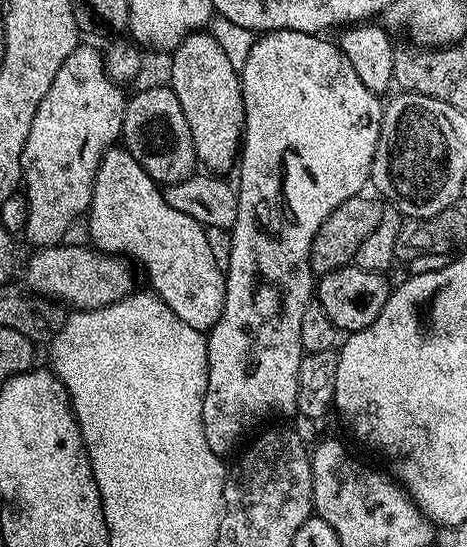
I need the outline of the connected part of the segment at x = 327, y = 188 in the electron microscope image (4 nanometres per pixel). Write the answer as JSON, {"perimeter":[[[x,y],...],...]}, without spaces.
{"perimeter":[[[271,30],[271,31],[269,31],[269,32],[266,32],[266,33],[263,33],[263,34],[262,34],[262,35],[261,35],[261,36],[258,36],[258,37],[255,37],[255,40],[254,40],[254,43],[253,43],[253,44],[252,44],[252,52],[251,52],[251,54],[250,54],[250,55],[249,55],[249,56],[248,56],[248,60],[247,60],[247,61],[246,61],[246,62],[245,62],[245,64],[244,64],[244,68],[243,68],[243,69],[242,69],[242,70],[241,70],[241,71],[240,71],[240,77],[241,77],[241,79],[242,79],[242,99],[243,99],[243,100],[244,100],[244,116],[245,116],[245,117],[246,117],[246,128],[245,128],[245,131],[244,131],[244,133],[243,133],[243,135],[242,135],[242,140],[241,140],[241,143],[240,143],[240,157],[239,157],[239,158],[238,158],[238,159],[237,159],[237,162],[236,162],[236,175],[237,175],[237,174],[238,174],[238,182],[237,182],[237,181],[236,181],[236,189],[237,189],[237,192],[238,192],[238,207],[237,207],[237,208],[236,208],[236,224],[235,224],[235,225],[234,225],[234,228],[233,228],[233,230],[231,230],[231,231],[229,231],[229,235],[230,235],[230,263],[228,263],[228,264],[227,264],[227,266],[225,266],[225,267],[224,267],[224,273],[225,273],[225,276],[226,276],[226,295],[225,295],[225,296],[224,296],[224,312],[223,312],[223,313],[222,313],[222,315],[221,315],[221,316],[220,316],[220,320],[219,320],[219,321],[218,321],[218,322],[217,322],[217,324],[215,324],[215,325],[214,325],[214,327],[213,327],[213,328],[211,328],[211,330],[209,330],[209,332],[208,332],[208,337],[207,337],[207,340],[206,340],[206,351],[207,351],[207,352],[208,352],[208,384],[207,384],[207,385],[206,385],[206,391],[205,391],[205,392],[204,392],[204,400],[203,400],[203,401],[202,401],[202,423],[203,423],[203,424],[204,424],[204,440],[208,440],[208,448],[212,448],[212,452],[216,452],[216,453],[217,453],[217,454],[219,454],[219,455],[220,455],[220,456],[226,456],[226,453],[228,453],[228,452],[229,452],[229,450],[230,450],[230,449],[232,449],[232,448],[233,448],[233,446],[234,446],[234,445],[236,445],[236,444],[237,444],[237,442],[238,442],[238,441],[240,441],[240,440],[241,440],[241,438],[242,438],[242,437],[244,437],[244,436],[245,436],[245,434],[246,434],[246,433],[248,433],[248,432],[249,432],[249,430],[250,430],[250,429],[252,429],[252,428],[253,428],[253,426],[258,426],[258,425],[259,425],[259,426],[258,426],[258,427],[261,427],[261,426],[262,426],[262,425],[263,425],[263,424],[266,424],[266,423],[262,423],[262,424],[261,424],[261,422],[266,422],[266,421],[268,421],[268,420],[269,420],[269,418],[286,418],[286,417],[288,417],[288,416],[289,416],[289,414],[292,414],[292,416],[294,416],[294,415],[297,415],[297,414],[298,414],[298,373],[299,373],[299,372],[300,372],[300,364],[301,364],[301,363],[302,363],[302,356],[303,356],[303,353],[304,353],[304,351],[303,351],[303,349],[302,349],[302,345],[301,345],[301,344],[300,344],[300,324],[301,324],[301,323],[302,323],[302,321],[303,321],[303,320],[304,320],[304,312],[305,312],[305,311],[306,311],[306,310],[307,310],[307,308],[308,308],[308,307],[309,307],[309,306],[310,306],[310,305],[312,305],[312,295],[313,295],[313,294],[314,294],[314,293],[315,293],[315,290],[316,290],[316,275],[315,275],[315,273],[314,273],[314,269],[313,269],[313,268],[311,268],[311,266],[310,266],[310,249],[311,249],[311,248],[312,248],[312,240],[316,240],[316,232],[320,232],[320,224],[324,224],[324,220],[328,220],[328,216],[332,216],[332,212],[336,212],[336,208],[340,208],[340,204],[344,204],[344,200],[348,200],[348,199],[349,199],[349,198],[356,198],[356,197],[359,197],[359,195],[361,195],[361,194],[362,194],[362,193],[363,193],[363,191],[365,191],[365,190],[362,190],[362,189],[364,189],[364,188],[365,188],[365,186],[368,186],[368,183],[369,183],[369,182],[370,182],[370,181],[371,181],[371,176],[370,176],[370,169],[371,169],[371,168],[372,168],[372,164],[373,164],[373,163],[374,163],[374,157],[375,157],[375,156],[376,156],[376,144],[377,144],[377,143],[378,143],[378,141],[379,141],[379,140],[380,140],[380,128],[381,128],[381,127],[382,127],[382,115],[383,115],[383,113],[384,113],[384,102],[382,102],[382,101],[383,101],[383,99],[382,99],[382,98],[381,98],[381,97],[379,97],[379,95],[376,95],[376,94],[373,94],[373,93],[372,93],[372,92],[368,92],[368,88],[364,88],[364,83],[362,83],[362,81],[361,81],[361,80],[360,80],[360,76],[356,76],[356,68],[352,68],[352,64],[348,64],[348,56],[344,56],[344,52],[343,52],[343,51],[342,51],[342,50],[340,50],[340,49],[338,49],[338,47],[337,47],[337,45],[335,45],[335,43],[334,43],[334,42],[333,42],[333,41],[331,41],[331,42],[329,42],[329,40],[328,40],[328,39],[326,39],[326,36],[319,36],[319,35],[316,35],[316,34],[305,34],[305,33],[304,33],[304,32],[292,32],[292,31],[291,31],[291,30]]]}

